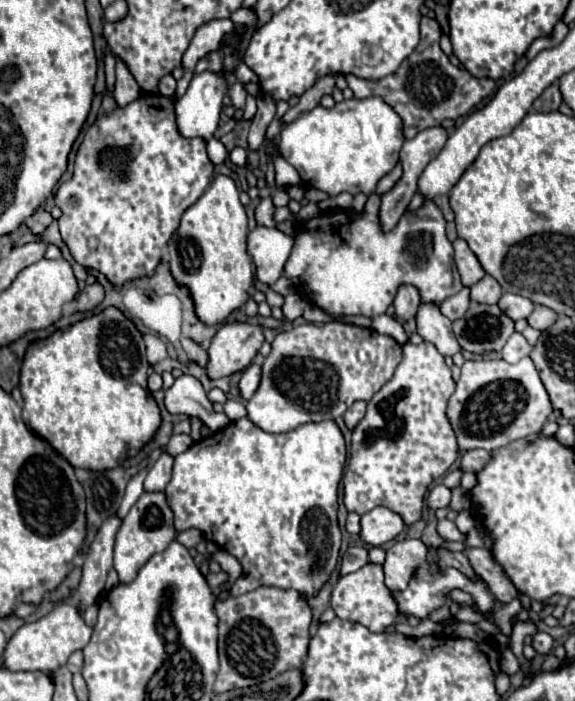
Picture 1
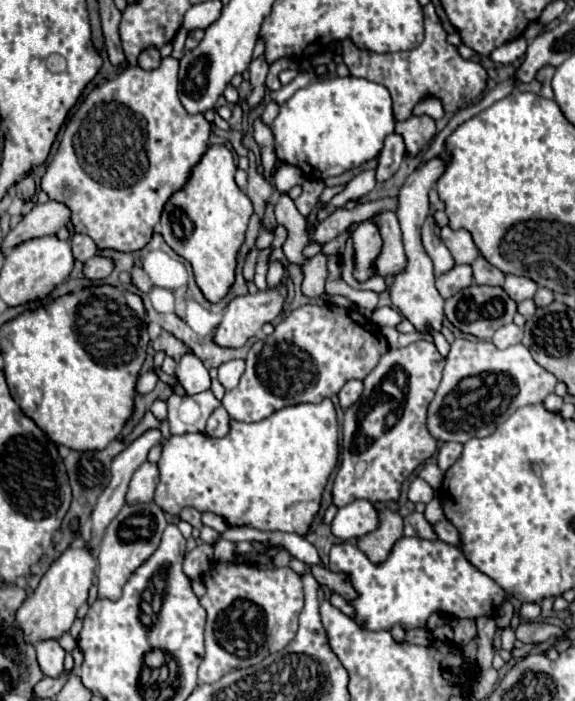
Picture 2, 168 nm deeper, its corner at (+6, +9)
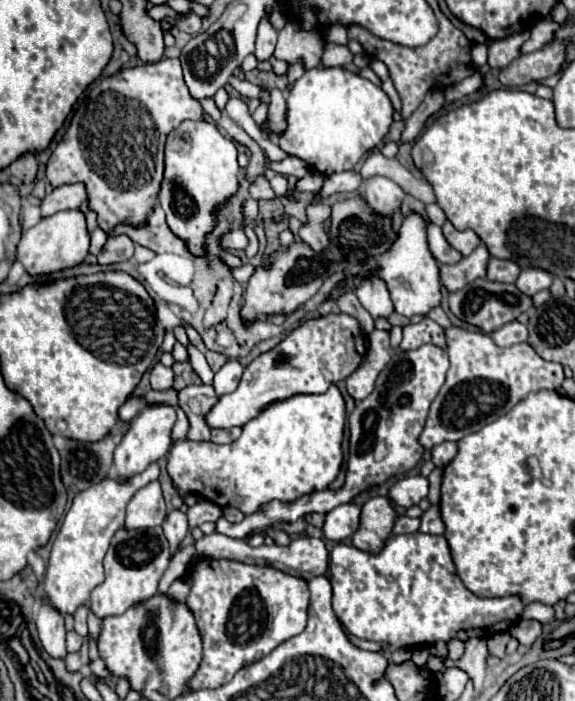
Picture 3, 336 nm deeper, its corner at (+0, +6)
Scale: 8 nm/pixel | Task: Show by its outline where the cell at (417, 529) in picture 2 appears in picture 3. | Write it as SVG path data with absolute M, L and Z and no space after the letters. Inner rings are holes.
M402 515L402 517L398 517L396 521L394 521L394 535L400 535L400 533L416 533L418 531L418 521L420 519L412 519L412 517L406 517L406 515Z

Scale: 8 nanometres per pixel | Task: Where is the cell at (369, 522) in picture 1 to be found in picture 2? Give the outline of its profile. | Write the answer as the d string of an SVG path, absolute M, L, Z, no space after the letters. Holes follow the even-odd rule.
M356 500L338 510L336 518L332 520L332 532L340 540L360 538L380 526L380 514L368 500Z

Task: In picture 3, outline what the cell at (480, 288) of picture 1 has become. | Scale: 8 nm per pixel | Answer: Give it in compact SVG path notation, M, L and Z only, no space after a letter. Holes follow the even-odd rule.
M492 257L490 259L490 265L488 265L488 273L486 277L490 281L502 281L502 283L514 283L520 275L520 265L516 261L506 261L506 259L496 259Z

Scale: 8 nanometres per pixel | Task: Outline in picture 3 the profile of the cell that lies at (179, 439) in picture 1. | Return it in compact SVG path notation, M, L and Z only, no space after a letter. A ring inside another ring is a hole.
M150 463L142 473L130 479L118 481L106 475L100 483L94 483L88 489L74 495L72 507L64 515L64 521L54 539L52 553L48 559L44 593L50 605L54 605L66 615L74 613L78 605L88 603L90 591L104 581L102 559L106 555L106 549L110 547L110 539L114 537L114 533L124 527L124 515L126 515L124 511L128 501L134 497L138 489L146 487L150 481L156 481L158 473L160 473L158 463Z

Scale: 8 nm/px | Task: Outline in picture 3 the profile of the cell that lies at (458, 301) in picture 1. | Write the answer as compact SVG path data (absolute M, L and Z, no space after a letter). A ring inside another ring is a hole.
M478 245L468 257L462 257L458 263L454 265L440 265L440 279L442 285L452 293L452 291L460 291L462 287L466 287L470 281L484 277L486 275L486 265L488 265L490 253L486 249L486 245Z

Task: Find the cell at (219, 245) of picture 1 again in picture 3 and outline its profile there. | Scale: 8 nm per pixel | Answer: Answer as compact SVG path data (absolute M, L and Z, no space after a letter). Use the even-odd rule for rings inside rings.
M184 121L166 139L166 165L158 201L166 211L170 229L188 243L194 255L204 255L204 235L214 227L212 211L238 189L238 161L232 139L226 139L212 121Z

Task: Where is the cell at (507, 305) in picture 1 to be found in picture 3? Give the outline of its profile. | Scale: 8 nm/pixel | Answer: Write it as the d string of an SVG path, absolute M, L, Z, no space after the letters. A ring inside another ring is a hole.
M530 267L530 269L522 269L516 285L518 285L518 289L522 289L522 293L532 297L534 293L538 293L542 289L548 289L552 285L552 279L554 279L552 273L548 273L544 269Z

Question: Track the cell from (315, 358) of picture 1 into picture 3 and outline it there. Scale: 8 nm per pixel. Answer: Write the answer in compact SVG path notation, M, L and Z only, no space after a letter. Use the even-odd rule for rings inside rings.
M326 315L306 321L294 329L278 347L256 357L240 379L234 393L222 395L206 415L210 429L230 429L244 425L250 417L256 417L266 405L292 397L294 393L324 393L332 383L346 379L366 355L368 339L360 331L360 325L350 315Z

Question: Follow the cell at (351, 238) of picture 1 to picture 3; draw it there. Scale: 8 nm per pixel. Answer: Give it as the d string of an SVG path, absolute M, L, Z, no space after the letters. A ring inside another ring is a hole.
M432 223L428 225L428 245L430 245L430 251L436 257L436 261L440 261L442 265L452 265L462 259L462 255L444 239L442 229Z

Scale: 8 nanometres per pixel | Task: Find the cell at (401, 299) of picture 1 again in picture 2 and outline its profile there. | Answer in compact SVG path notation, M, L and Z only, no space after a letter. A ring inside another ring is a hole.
M380 212L374 218L380 226L380 234L384 240L384 246L382 246L380 256L376 260L376 268L378 268L378 274L382 278L388 278L388 276L394 278L396 274L404 272L404 268L408 264L404 244L402 244L400 224L392 212Z

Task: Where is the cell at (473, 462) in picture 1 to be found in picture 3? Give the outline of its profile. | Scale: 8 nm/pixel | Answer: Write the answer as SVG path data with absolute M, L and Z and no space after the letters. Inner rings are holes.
M444 441L440 445L434 445L432 447L432 463L438 467L438 469L444 469L452 459L454 459L454 453L456 453L456 443L452 441Z

